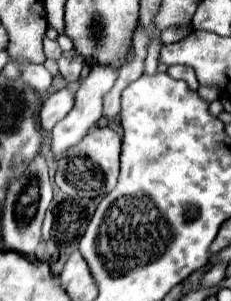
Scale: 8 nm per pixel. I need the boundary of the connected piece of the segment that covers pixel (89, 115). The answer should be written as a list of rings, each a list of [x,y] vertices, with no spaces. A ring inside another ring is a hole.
[[[94,65],[90,69],[90,75],[80,83],[80,89],[76,91],[76,103],[72,113],[68,113],[66,119],[62,119],[52,129],[54,157],[76,145],[102,117],[104,95],[112,89],[116,77],[118,69],[114,65]]]

